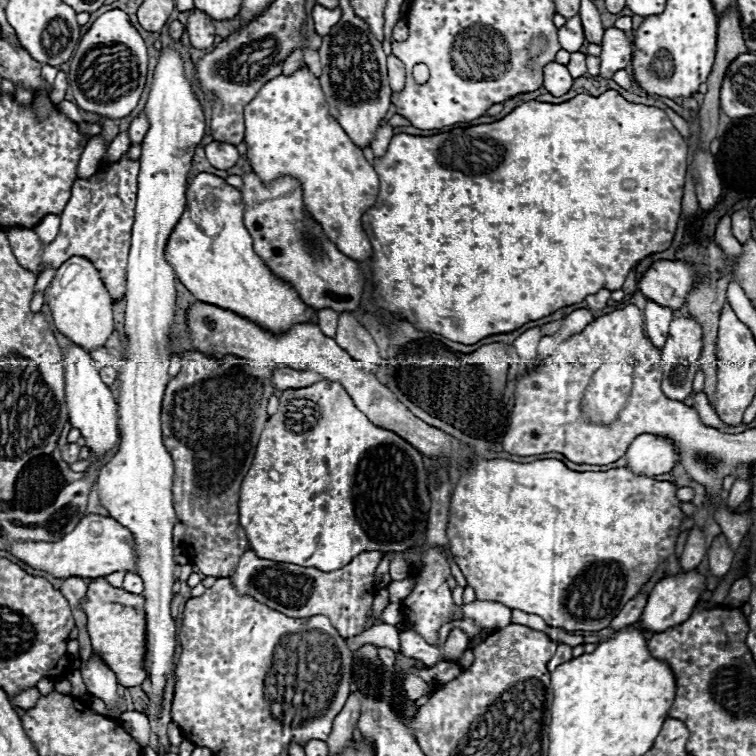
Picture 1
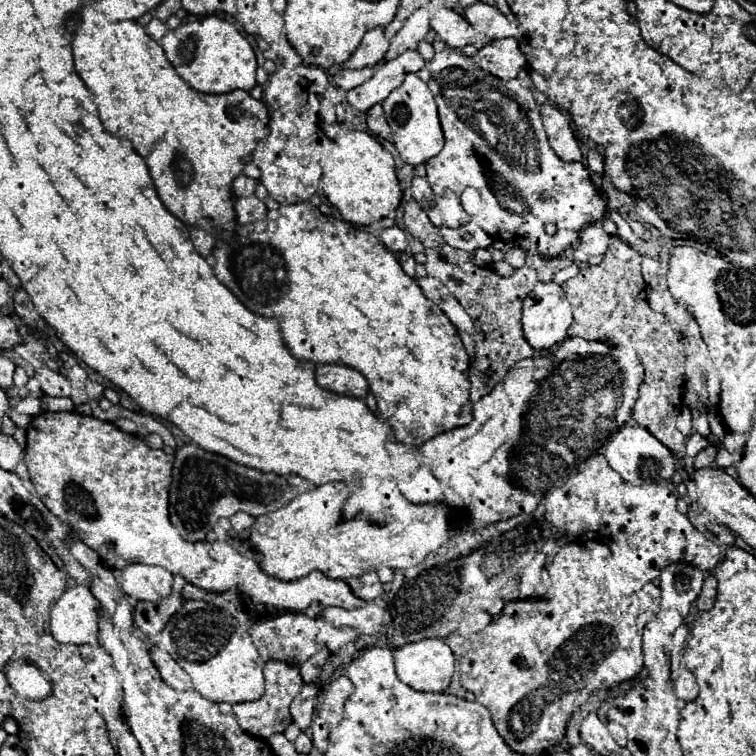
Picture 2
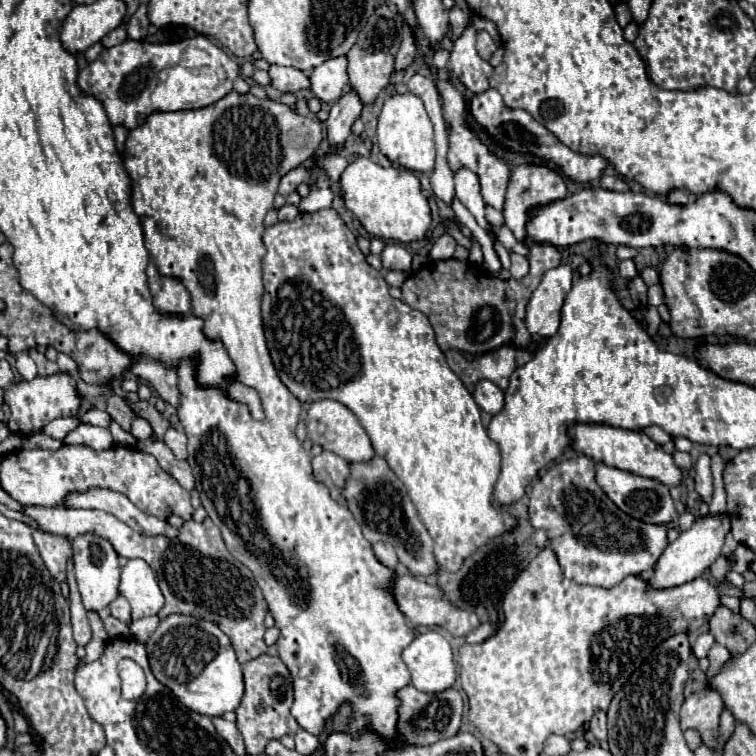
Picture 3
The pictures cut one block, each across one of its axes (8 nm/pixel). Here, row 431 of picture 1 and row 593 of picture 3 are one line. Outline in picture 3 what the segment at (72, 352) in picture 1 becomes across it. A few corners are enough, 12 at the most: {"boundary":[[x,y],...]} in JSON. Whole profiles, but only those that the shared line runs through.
{"boundary":[[94,534],[74,538],[82,604],[100,612],[118,596],[118,554]]}

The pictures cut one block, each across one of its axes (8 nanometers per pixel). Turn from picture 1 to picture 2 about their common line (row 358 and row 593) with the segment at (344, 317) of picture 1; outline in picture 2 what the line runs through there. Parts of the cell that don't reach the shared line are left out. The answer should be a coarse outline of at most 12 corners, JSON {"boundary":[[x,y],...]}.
{"boundary":[[374,572],[348,580],[356,596],[372,602],[382,594]]}

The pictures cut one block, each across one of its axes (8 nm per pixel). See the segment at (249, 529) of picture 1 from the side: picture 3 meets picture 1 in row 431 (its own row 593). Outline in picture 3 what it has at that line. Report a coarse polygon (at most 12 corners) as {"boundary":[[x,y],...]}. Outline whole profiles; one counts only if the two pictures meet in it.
{"boundary":[[252,94],[128,132],[132,206],[266,414],[178,370],[196,490],[292,716],[396,734],[414,630],[314,482],[264,216],[322,124]]}

